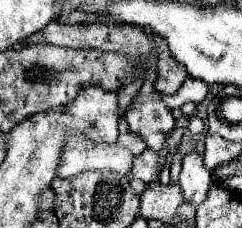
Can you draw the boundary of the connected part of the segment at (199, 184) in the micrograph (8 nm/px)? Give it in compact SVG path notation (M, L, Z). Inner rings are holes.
M187 153L183 157L179 185L183 189L185 201L193 203L195 207L207 197L207 189L211 185L211 171L203 165L203 157L199 153Z

